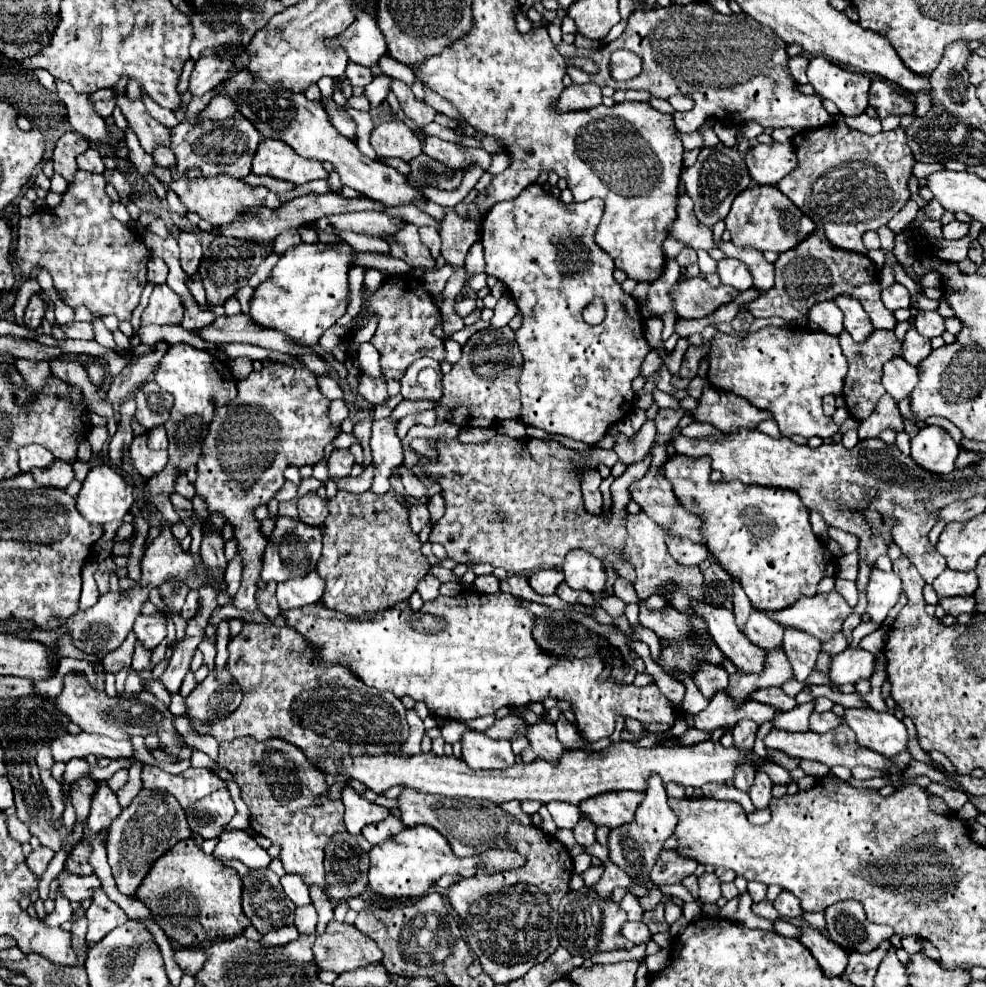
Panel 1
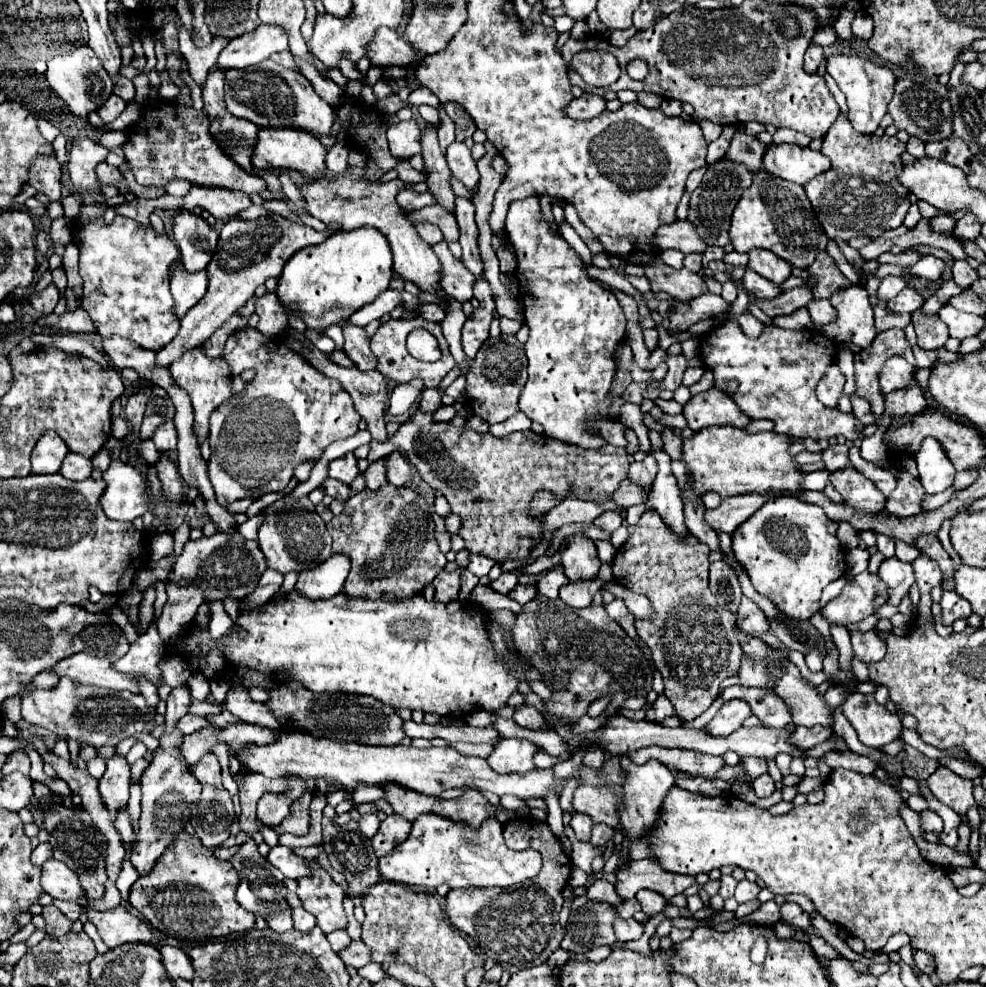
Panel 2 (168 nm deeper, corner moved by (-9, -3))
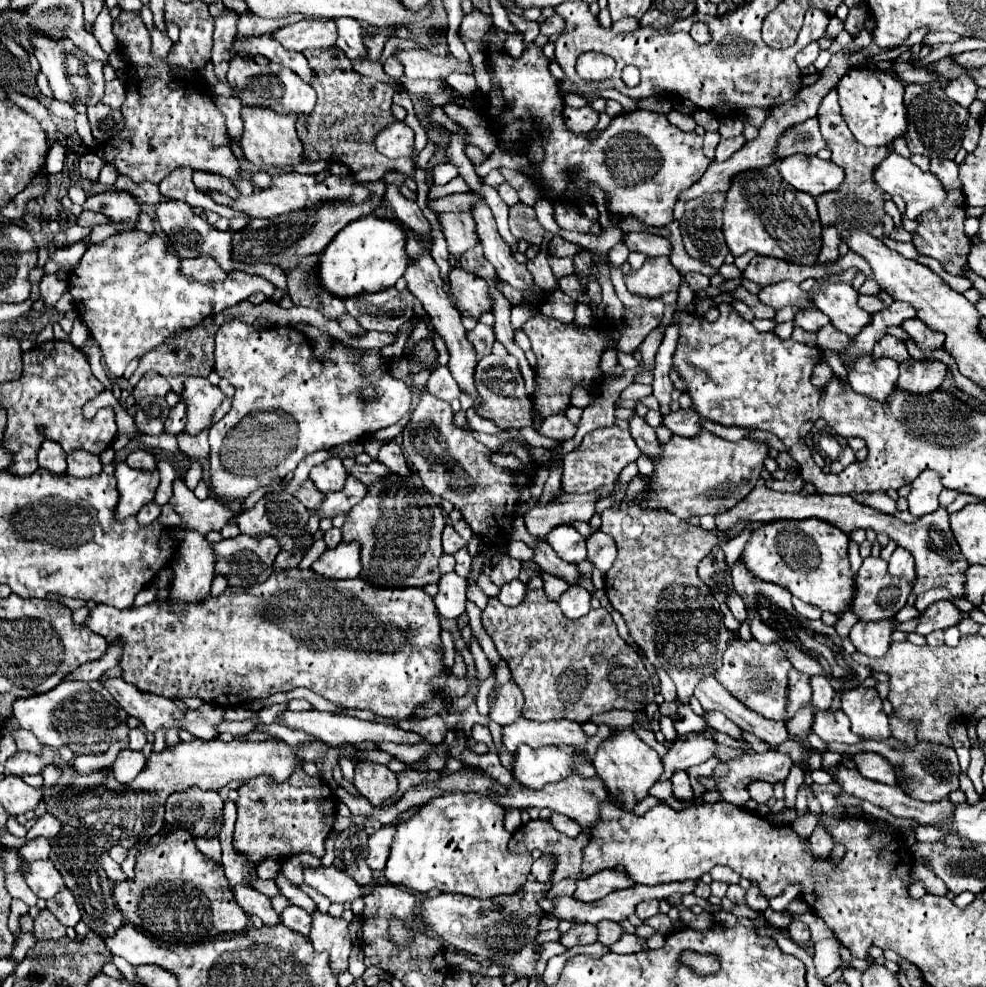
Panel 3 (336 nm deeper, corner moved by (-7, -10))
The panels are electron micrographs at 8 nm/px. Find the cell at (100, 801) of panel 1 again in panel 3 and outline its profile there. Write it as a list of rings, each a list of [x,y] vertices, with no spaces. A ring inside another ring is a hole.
[[[121,751],[115,759],[115,763],[111,765],[111,773],[113,777],[121,783],[121,785],[129,785],[139,771],[145,767],[145,757],[141,751]]]

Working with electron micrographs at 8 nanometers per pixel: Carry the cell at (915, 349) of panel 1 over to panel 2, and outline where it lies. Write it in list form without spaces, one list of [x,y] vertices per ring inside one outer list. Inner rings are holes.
[[[917,310],[911,314],[913,320],[913,328],[917,332],[917,344],[925,350],[937,350],[941,348],[949,334],[947,334],[947,326],[943,326],[943,322],[939,322],[937,314],[927,314],[923,310]]]

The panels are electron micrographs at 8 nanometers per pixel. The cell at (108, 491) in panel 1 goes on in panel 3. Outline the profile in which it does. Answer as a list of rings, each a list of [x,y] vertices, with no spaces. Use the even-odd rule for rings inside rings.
[[[115,463],[115,479],[117,479],[117,491],[119,491],[119,503],[115,507],[117,521],[137,515],[141,507],[153,501],[155,489],[159,485],[157,471],[137,473],[137,469],[129,469],[129,465],[125,463]]]

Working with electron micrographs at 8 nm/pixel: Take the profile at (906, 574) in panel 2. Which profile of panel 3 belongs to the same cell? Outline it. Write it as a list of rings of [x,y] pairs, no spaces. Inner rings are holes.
[[[897,547],[889,559],[889,575],[893,577],[899,577],[899,579],[905,579],[907,583],[913,583],[915,581],[915,563],[913,563],[913,557]]]

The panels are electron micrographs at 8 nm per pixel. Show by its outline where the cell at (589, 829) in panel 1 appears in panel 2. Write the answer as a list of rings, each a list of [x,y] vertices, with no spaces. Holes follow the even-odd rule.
[[[573,812],[571,828],[573,828],[573,830],[575,830],[575,834],[579,836],[579,840],[589,842],[589,838],[591,838],[591,826],[593,826],[591,818],[587,818],[585,814],[577,814],[577,812]]]

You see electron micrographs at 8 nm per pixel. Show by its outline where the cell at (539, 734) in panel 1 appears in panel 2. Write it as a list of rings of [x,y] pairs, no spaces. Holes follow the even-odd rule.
[[[521,704],[519,708],[515,708],[515,714],[513,714],[513,720],[523,726],[523,728],[529,728],[529,730],[539,730],[543,724],[545,724],[545,718],[543,714],[529,706],[529,704]]]

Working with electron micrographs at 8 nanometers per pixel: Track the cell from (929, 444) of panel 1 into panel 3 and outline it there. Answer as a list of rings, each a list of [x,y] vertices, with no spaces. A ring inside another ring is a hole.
[[[925,469],[913,483],[911,483],[911,493],[907,497],[909,501],[909,511],[915,517],[933,513],[939,507],[939,493],[943,491],[941,485],[941,475],[937,471]]]

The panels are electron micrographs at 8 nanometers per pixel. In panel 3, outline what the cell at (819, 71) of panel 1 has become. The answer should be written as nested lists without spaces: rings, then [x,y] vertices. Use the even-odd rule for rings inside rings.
[[[851,67],[837,83],[839,103],[843,119],[849,125],[853,137],[865,145],[887,145],[895,137],[905,135],[905,107],[903,107],[903,83],[891,73],[871,67]]]

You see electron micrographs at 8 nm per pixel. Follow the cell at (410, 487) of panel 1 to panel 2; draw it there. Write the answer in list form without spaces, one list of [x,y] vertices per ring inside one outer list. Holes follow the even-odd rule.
[[[391,452],[387,456],[387,480],[395,486],[409,486],[413,478],[413,470],[407,458],[403,458],[399,452]]]

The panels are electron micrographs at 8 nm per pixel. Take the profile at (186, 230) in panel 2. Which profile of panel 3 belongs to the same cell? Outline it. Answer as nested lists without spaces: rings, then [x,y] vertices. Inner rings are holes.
[[[161,201],[155,209],[157,219],[161,223],[161,229],[167,233],[169,241],[173,243],[173,249],[177,251],[177,255],[181,259],[191,259],[191,257],[199,257],[199,255],[209,255],[213,257],[221,269],[225,271],[233,271],[233,269],[241,269],[241,271],[249,271],[253,275],[261,275],[265,279],[269,279],[273,285],[277,285],[279,289],[283,289],[283,295],[287,295],[287,285],[285,285],[285,273],[281,273],[281,269],[277,269],[277,265],[245,265],[245,263],[233,263],[231,261],[231,233],[219,233],[217,229],[213,229],[205,219],[201,219],[187,203],[183,201]]]

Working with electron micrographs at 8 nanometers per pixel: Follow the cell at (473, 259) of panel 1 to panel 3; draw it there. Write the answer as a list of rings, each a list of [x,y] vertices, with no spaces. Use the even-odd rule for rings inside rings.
[[[477,323],[475,329],[467,331],[467,339],[473,343],[475,347],[475,353],[477,353],[477,359],[483,359],[485,355],[491,353],[491,345],[495,341],[495,335],[493,335],[493,329],[483,325],[483,323]]]

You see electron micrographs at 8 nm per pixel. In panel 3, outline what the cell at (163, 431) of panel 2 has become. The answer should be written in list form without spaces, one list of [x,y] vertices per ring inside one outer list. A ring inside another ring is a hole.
[[[181,401],[177,407],[171,409],[167,421],[165,421],[165,433],[179,435],[185,429],[185,403]]]

